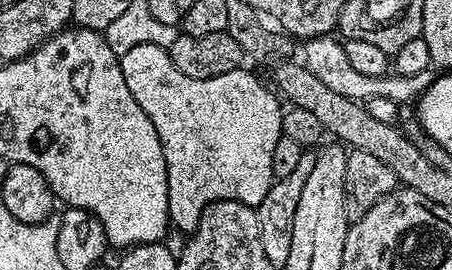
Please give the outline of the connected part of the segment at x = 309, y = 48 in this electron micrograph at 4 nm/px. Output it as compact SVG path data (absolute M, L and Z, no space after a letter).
M333 34L307 39L303 47L306 47L302 51L303 57L301 56L304 66L312 73L316 73L317 79L324 85L328 85L328 89L333 89L335 93L341 93L349 99L365 101L372 97L388 97L388 101L399 105L405 105L405 103L414 105L436 78L433 66L420 70L420 73L412 73L411 76L387 73L380 77L368 77L364 73L356 73L356 68L348 61L348 53L344 53L342 43Z

